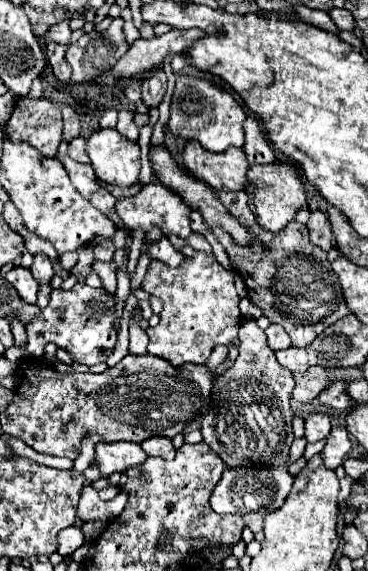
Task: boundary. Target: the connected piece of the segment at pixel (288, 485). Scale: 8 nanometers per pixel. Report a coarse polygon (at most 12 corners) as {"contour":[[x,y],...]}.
{"contour":[[288,463],[226,469],[214,487],[216,513],[236,513],[252,533],[292,489]]}

